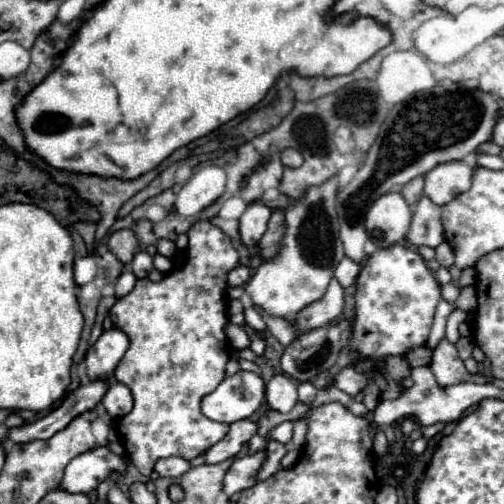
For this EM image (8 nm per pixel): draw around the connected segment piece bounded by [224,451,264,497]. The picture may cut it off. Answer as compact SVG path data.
M260 451L256 455L234 459L232 467L228 469L228 473L224 477L224 493L228 497L232 497L232 495L256 485L256 473L258 473L262 461L264 461L264 451Z

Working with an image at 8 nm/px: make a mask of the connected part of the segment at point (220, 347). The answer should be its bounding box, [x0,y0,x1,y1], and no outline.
[110,221,240,475]

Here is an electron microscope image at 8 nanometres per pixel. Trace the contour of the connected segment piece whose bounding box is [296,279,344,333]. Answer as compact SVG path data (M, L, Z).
M332 279L324 297L310 303L296 315L300 333L328 325L330 321L334 321L342 315L342 309L344 309L344 289L338 283L338 279Z

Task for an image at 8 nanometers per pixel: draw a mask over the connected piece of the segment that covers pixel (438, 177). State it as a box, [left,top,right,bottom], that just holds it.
[424,161,476,205]

